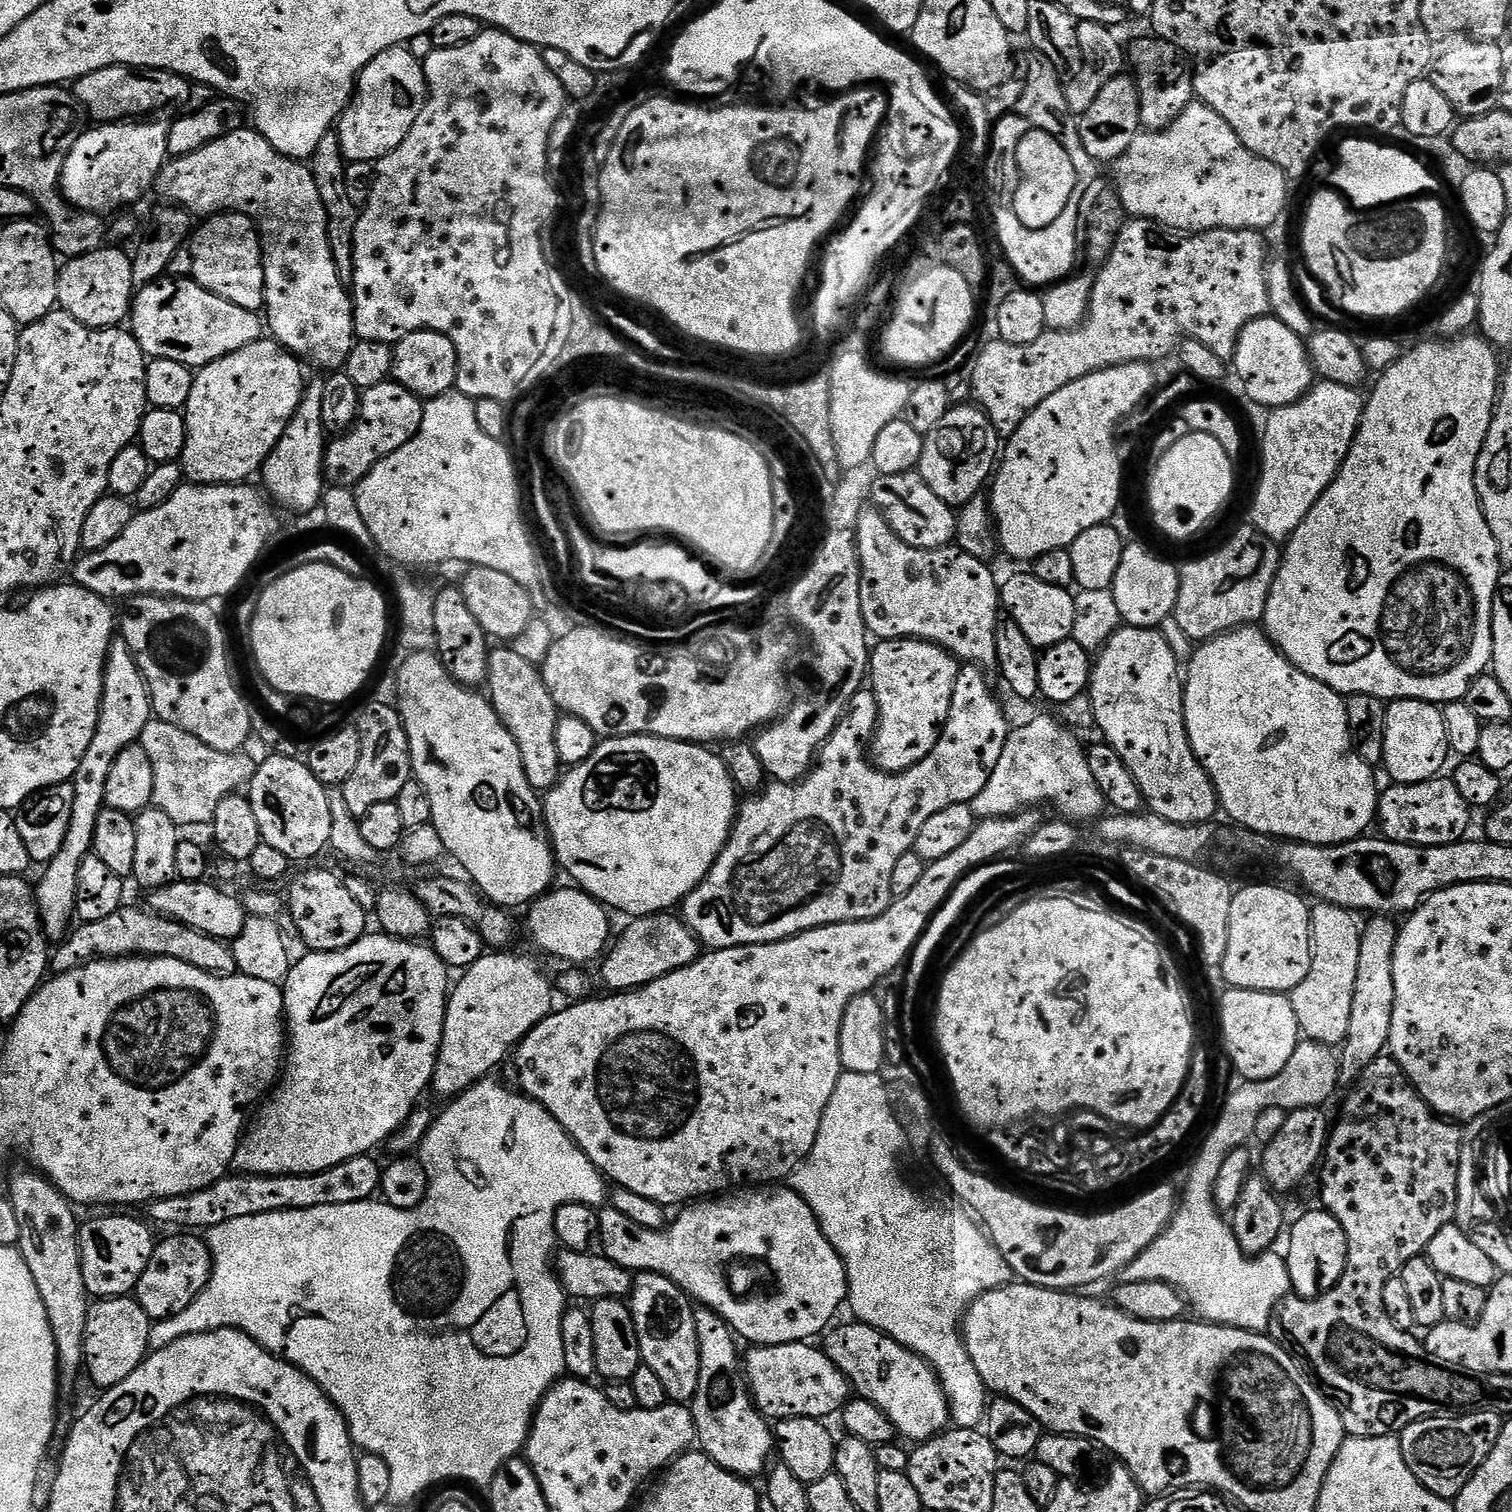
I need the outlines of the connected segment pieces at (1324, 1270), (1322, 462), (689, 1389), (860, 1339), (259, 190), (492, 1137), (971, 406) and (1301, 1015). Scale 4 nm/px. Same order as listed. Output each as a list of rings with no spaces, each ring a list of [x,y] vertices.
[[[1326,1210],[1319,1211],[1304,1212],[1293,1224],[1291,1221],[1290,1231],[1286,1236],[1286,1241],[1288,1240],[1286,1259],[1292,1292],[1304,1300],[1312,1300],[1315,1296],[1322,1296],[1330,1291],[1348,1267],[1347,1234],[1338,1218],[1331,1216]]]
[[[1329,380],[1313,383],[1312,389],[1302,399],[1290,406],[1271,409],[1267,413],[1268,425],[1264,428],[1264,473],[1256,488],[1256,501],[1252,504],[1251,527],[1263,536],[1277,542],[1287,541],[1294,530],[1310,514],[1314,502],[1328,489],[1338,474],[1342,462],[1348,457],[1360,422],[1364,419],[1365,397],[1354,388],[1347,388]]]
[[[638,1272],[632,1281],[630,1307],[643,1367],[654,1370],[669,1401],[688,1404],[698,1390],[700,1373],[698,1326],[693,1301],[670,1278],[657,1272]]]
[[[837,1323],[823,1337],[825,1340],[824,1344],[822,1343],[822,1351],[830,1358],[830,1362],[834,1362],[834,1366],[838,1366],[838,1370],[842,1370],[842,1374],[854,1389],[855,1395],[859,1399],[869,1400],[874,1406],[878,1406],[878,1410],[882,1410],[886,1418],[892,1420],[892,1425],[896,1428],[897,1433],[901,1437],[905,1436],[903,1437],[905,1441],[923,1442],[945,1431],[950,1424],[950,1409],[944,1395],[944,1388],[939,1378],[936,1377],[934,1369],[921,1356],[906,1350],[898,1342],[894,1342],[894,1338],[882,1334],[869,1324],[851,1323]]]
[[[245,126],[239,128],[236,132],[224,133],[223,136],[219,136],[214,142],[202,146],[202,150],[194,150],[194,154],[186,154],[185,156],[169,159],[160,172],[158,188],[164,191],[164,196],[168,199],[165,201],[171,202],[173,205],[181,208],[186,208],[189,212],[200,218],[211,218],[225,212],[241,212],[243,216],[250,217],[258,225],[258,231],[262,237],[262,247],[264,250],[263,311],[266,313],[266,324],[270,329],[271,335],[277,344],[281,344],[283,348],[288,349],[293,356],[299,358],[305,365],[313,364],[316,368],[328,368],[327,370],[343,369],[346,358],[350,358],[350,350],[356,345],[358,339],[356,335],[356,313],[349,289],[340,281],[340,271],[336,268],[334,254],[330,246],[330,238],[328,237],[328,215],[322,206],[322,198],[318,194],[318,186],[316,185],[316,180],[312,177],[311,167],[307,163],[283,156],[278,150],[274,150],[274,146],[270,146],[270,142],[261,132]]]
[[[485,1078],[479,1084],[473,1084],[472,1087],[460,1093],[449,1103],[452,1105],[441,1116],[439,1113],[435,1117],[432,1127],[428,1129],[428,1132],[418,1145],[418,1159],[424,1163],[424,1169],[428,1175],[428,1193],[424,1201],[416,1208],[398,1210],[394,1206],[371,1199],[354,1202],[346,1206],[314,1206],[310,1210],[282,1210],[281,1212],[254,1214],[250,1218],[234,1218],[234,1222],[222,1222],[222,1226],[207,1229],[206,1243],[208,1249],[212,1252],[213,1258],[212,1276],[208,1280],[208,1285],[202,1290],[202,1294],[198,1294],[198,1298],[194,1302],[190,1302],[190,1306],[186,1306],[186,1310],[182,1310],[182,1314],[174,1314],[170,1318],[153,1323],[150,1330],[151,1347],[153,1349],[165,1348],[170,1346],[170,1342],[178,1342],[178,1338],[183,1336],[213,1332],[219,1328],[236,1328],[239,1332],[244,1332],[250,1338],[254,1338],[266,1351],[272,1352],[275,1356],[283,1357],[288,1363],[293,1364],[295,1368],[305,1372],[314,1382],[318,1382],[321,1390],[335,1402],[336,1408],[343,1414],[344,1421],[348,1424],[348,1433],[352,1436],[353,1445],[364,1452],[378,1454],[378,1458],[382,1458],[382,1462],[386,1462],[386,1466],[390,1466],[390,1501],[393,1505],[408,1504],[411,1500],[418,1499],[431,1484],[436,1484],[439,1480],[469,1480],[472,1484],[491,1485],[494,1474],[498,1474],[498,1470],[502,1465],[507,1460],[513,1459],[517,1454],[525,1451],[528,1442],[528,1431],[532,1429],[532,1417],[536,1407],[544,1399],[546,1393],[565,1375],[566,1358],[562,1358],[562,1318],[566,1311],[566,1297],[564,1287],[561,1286],[560,1280],[554,1271],[554,1253],[558,1248],[556,1231],[554,1230],[554,1214],[562,1204],[578,1202],[579,1204],[600,1206],[606,1200],[606,1192],[604,1196],[606,1180],[600,1169],[590,1162],[587,1154],[570,1139],[568,1131],[539,1102],[521,1094],[515,1087],[512,1088],[499,1084],[496,1078]]]
[[[957,403],[946,418],[924,437],[924,449],[918,471],[926,486],[954,510],[963,508],[970,498],[981,495],[994,475],[1002,452],[1002,437],[990,418],[975,403]]]
[[[1323,902],[1317,903],[1311,909],[1312,914],[1312,969],[1310,974],[1306,974],[1306,978],[1298,985],[1290,994],[1292,1005],[1294,1006],[1294,1014],[1298,1018],[1298,1026],[1301,1033],[1309,1040],[1317,1040],[1319,1044],[1327,1044],[1329,1046],[1343,1045],[1348,1038],[1348,1027],[1350,1026],[1350,1006],[1354,1002],[1354,978],[1358,978],[1358,946],[1360,945],[1360,933],[1362,931],[1361,925],[1356,925],[1357,917],[1353,915],[1347,908],[1339,908],[1337,904],[1325,904]]]

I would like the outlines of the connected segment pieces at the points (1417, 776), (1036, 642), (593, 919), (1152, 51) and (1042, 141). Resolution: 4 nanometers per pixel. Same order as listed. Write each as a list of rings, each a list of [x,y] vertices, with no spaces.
[[[1393,700],[1388,704],[1386,714],[1386,750],[1384,751],[1383,771],[1388,771],[1388,780],[1393,784],[1417,784],[1435,780],[1441,775],[1444,763],[1450,757],[1446,722],[1444,713],[1439,707],[1425,700]]]
[[[1028,570],[1000,584],[1003,611],[1018,622],[1018,626],[1022,626],[1026,638],[1030,638],[1030,642],[1037,650],[1049,648],[1071,637],[1074,630],[1075,601],[1076,597],[1069,589],[1052,586],[1050,582],[1042,582],[1042,578],[1033,576]]]
[[[579,886],[549,890],[532,901],[528,912],[528,932],[532,940],[548,956],[569,960],[572,966],[583,965],[583,960],[595,961],[609,947],[608,916],[609,909],[595,900]]]
[[[1147,34],[1141,40],[1136,40],[1132,45],[1127,45],[1126,60],[1132,69],[1131,75],[1136,82],[1136,89],[1140,95],[1140,122],[1147,131],[1161,132],[1163,128],[1169,128],[1179,118],[1184,110],[1190,107],[1196,96],[1196,81],[1189,61],[1179,48],[1175,48],[1170,42],[1160,39],[1155,34]]]
[[[1029,130],[1026,138],[1018,142],[1020,185],[1016,191],[1016,213],[1027,228],[1050,226],[1073,203],[1078,192],[1074,160],[1049,132]]]

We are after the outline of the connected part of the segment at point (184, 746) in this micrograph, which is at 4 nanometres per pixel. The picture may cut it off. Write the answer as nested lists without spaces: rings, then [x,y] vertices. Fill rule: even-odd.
[[[155,718],[149,722],[146,730],[142,730],[138,742],[146,754],[150,754],[150,766],[154,766],[152,803],[170,814],[178,826],[211,825],[218,802],[243,789],[251,781],[254,771],[254,760],[252,764],[251,758],[245,754],[214,750],[206,746],[206,742],[194,738],[194,734],[186,734],[186,730]]]

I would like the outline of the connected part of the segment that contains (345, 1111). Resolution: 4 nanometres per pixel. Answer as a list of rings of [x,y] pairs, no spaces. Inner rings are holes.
[[[366,934],[354,946],[346,946],[346,950],[337,952],[309,952],[300,964],[290,968],[288,976],[282,983],[284,994],[284,1014],[286,1017],[286,1071],[279,1077],[274,1091],[259,1105],[260,1113],[256,1121],[251,1121],[245,1131],[240,1145],[236,1148],[235,1167],[241,1173],[250,1176],[301,1176],[311,1172],[330,1170],[330,1166],[338,1166],[338,1162],[346,1162],[355,1156],[371,1153],[385,1143],[389,1136],[399,1133],[400,1127],[411,1114],[416,1100],[425,1091],[429,1091],[436,1065],[436,1055],[442,1042],[442,1030],[446,1018],[448,993],[450,991],[450,970],[438,958],[431,943],[420,940],[400,940],[396,936],[383,934]]]

